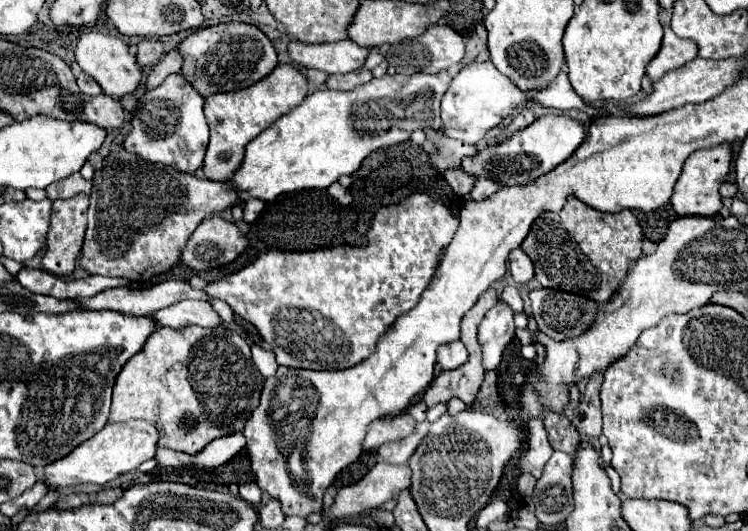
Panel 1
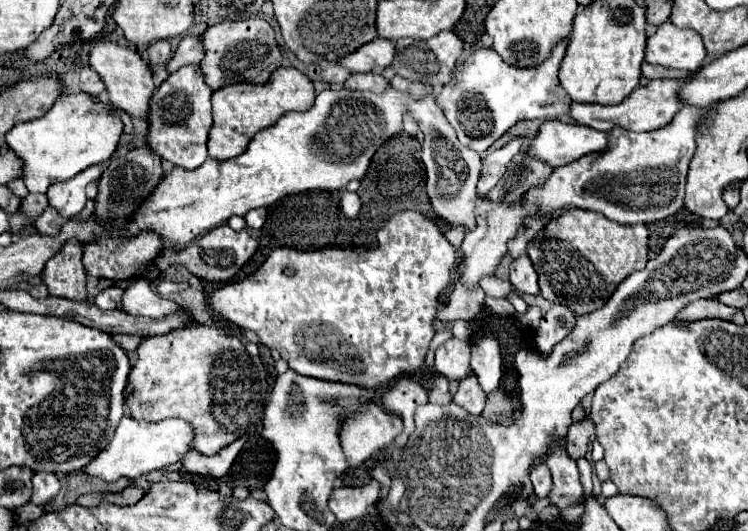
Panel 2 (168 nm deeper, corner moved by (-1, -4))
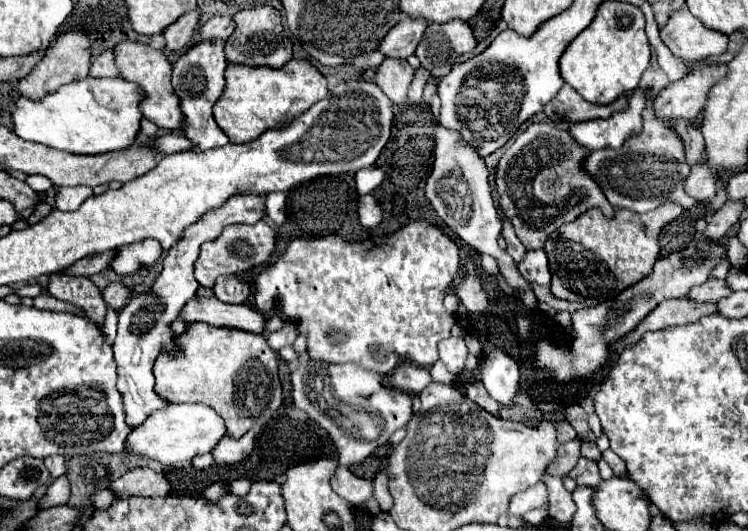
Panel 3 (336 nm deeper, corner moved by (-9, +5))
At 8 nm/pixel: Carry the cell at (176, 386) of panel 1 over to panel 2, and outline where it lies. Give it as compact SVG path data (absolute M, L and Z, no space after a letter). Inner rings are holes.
M192 325L186 329L176 329L168 335L156 335L144 339L138 347L136 365L128 377L126 401L134 419L142 421L162 421L168 417L178 417L194 425L194 449L204 455L214 455L226 445L240 437L252 437L262 427L262 417L268 399L268 371L260 357L248 355L242 341L234 335L226 335L216 327Z

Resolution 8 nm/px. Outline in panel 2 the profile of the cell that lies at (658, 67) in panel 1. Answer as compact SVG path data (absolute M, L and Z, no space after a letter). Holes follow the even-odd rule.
M672 21L662 23L646 43L646 61L668 69L696 71L706 59L702 39L694 29L680 29Z

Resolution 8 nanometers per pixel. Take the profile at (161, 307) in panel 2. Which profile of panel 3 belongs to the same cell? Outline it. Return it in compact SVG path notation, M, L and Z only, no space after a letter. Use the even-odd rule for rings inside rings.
M112 282L106 286L106 290L102 292L106 304L110 304L114 310L122 310L136 294L132 288L128 288L124 282Z

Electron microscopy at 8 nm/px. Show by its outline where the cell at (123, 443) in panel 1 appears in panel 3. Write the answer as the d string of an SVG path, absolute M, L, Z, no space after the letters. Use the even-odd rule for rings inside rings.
M168 404L166 408L152 412L138 428L132 428L130 438L126 438L124 452L138 458L150 458L160 464L176 464L192 460L198 454L210 452L218 440L226 434L224 420L204 404Z

